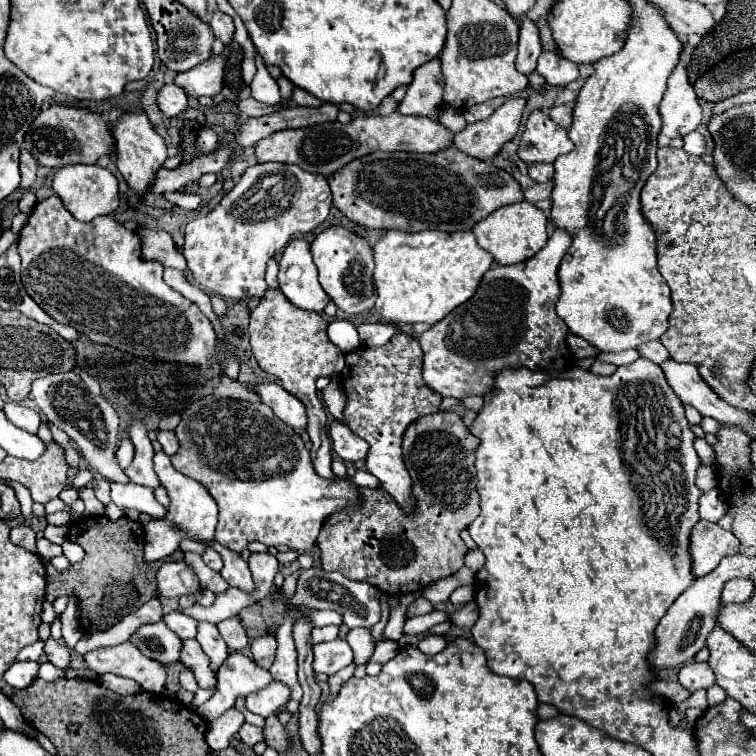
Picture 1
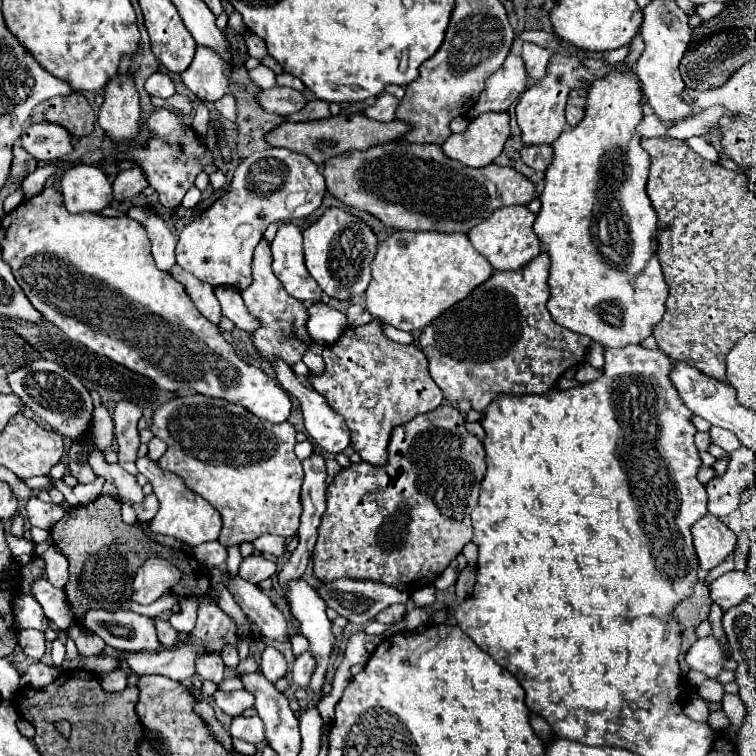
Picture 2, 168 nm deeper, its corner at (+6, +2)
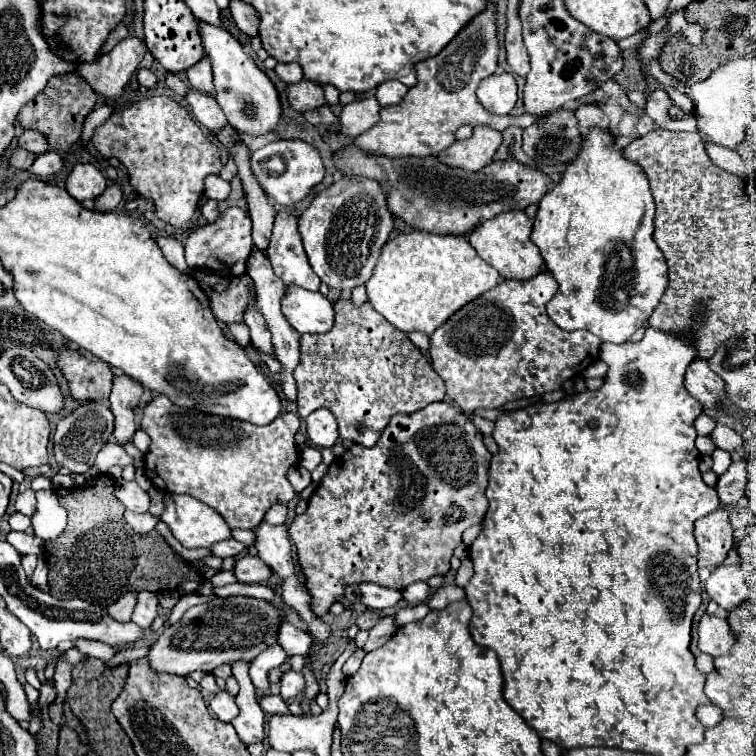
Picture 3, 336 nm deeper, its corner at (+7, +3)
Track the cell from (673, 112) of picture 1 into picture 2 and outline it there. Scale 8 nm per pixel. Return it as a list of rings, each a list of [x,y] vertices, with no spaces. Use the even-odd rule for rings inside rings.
[[[651,1],[643,9],[641,35],[645,41],[645,51],[641,53],[635,71],[643,83],[643,91],[647,95],[649,107],[667,127],[671,127],[673,123],[693,115],[693,105],[681,97],[685,91],[685,83],[679,73],[679,61],[685,55],[691,41],[689,17],[673,1]]]

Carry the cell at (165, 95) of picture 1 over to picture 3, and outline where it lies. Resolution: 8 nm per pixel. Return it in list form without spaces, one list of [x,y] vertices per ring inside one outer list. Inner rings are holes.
[[[140,68],[138,72],[136,72],[136,78],[138,78],[138,82],[140,82],[140,86],[144,86],[144,88],[156,88],[156,76],[148,70],[148,68]]]

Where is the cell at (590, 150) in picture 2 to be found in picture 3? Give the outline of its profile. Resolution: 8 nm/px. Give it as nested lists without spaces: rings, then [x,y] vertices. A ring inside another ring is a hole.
[[[598,128],[584,136],[584,144],[576,162],[566,168],[564,178],[540,200],[530,238],[538,246],[546,270],[558,282],[556,296],[546,304],[550,320],[564,330],[588,330],[604,342],[624,344],[648,322],[668,286],[668,278],[666,260],[652,238],[654,200],[648,178],[640,166],[634,166],[622,156],[622,150],[606,146],[606,142],[612,138],[612,134]]]

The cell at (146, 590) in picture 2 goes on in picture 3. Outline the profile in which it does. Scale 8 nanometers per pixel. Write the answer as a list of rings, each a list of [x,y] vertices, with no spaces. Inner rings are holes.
[[[128,592],[128,594],[124,594],[120,600],[116,600],[114,604],[110,604],[110,606],[106,608],[106,612],[108,612],[110,618],[114,618],[116,622],[128,622],[134,604],[136,604],[136,592]]]

